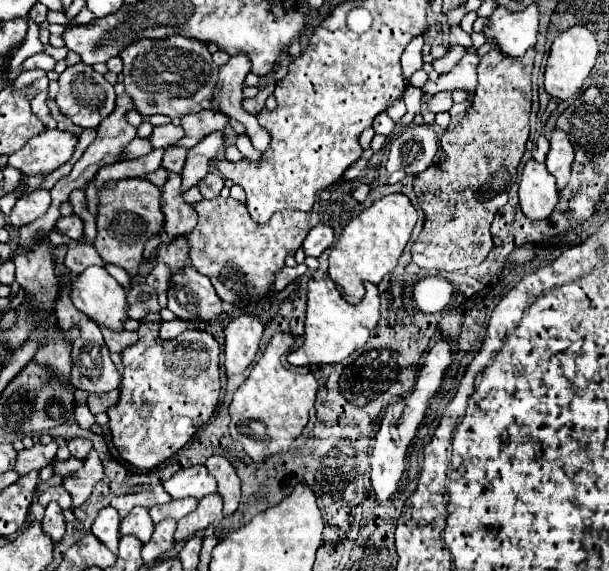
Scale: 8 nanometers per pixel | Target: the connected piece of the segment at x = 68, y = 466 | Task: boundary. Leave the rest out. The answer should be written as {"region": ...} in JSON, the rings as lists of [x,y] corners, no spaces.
{"region":[[[70,456],[68,460],[64,460],[64,462],[58,462],[58,460],[54,460],[54,464],[56,464],[56,474],[60,474],[62,478],[66,478],[66,476],[72,476],[74,472],[78,472],[78,468],[82,468],[82,460],[78,460],[78,458],[74,458],[74,456]]]}

